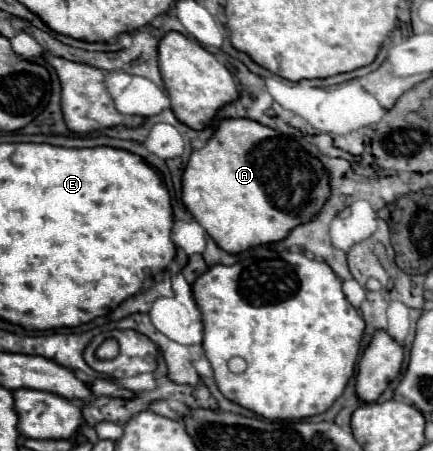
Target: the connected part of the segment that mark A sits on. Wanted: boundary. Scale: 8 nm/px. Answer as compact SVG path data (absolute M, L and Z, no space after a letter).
M249 118L221 120L215 136L191 154L183 172L183 204L215 244L229 254L241 254L249 248L287 238L293 228L311 222L323 210L329 196L331 178L317 156L307 152L295 138L283 136Z

